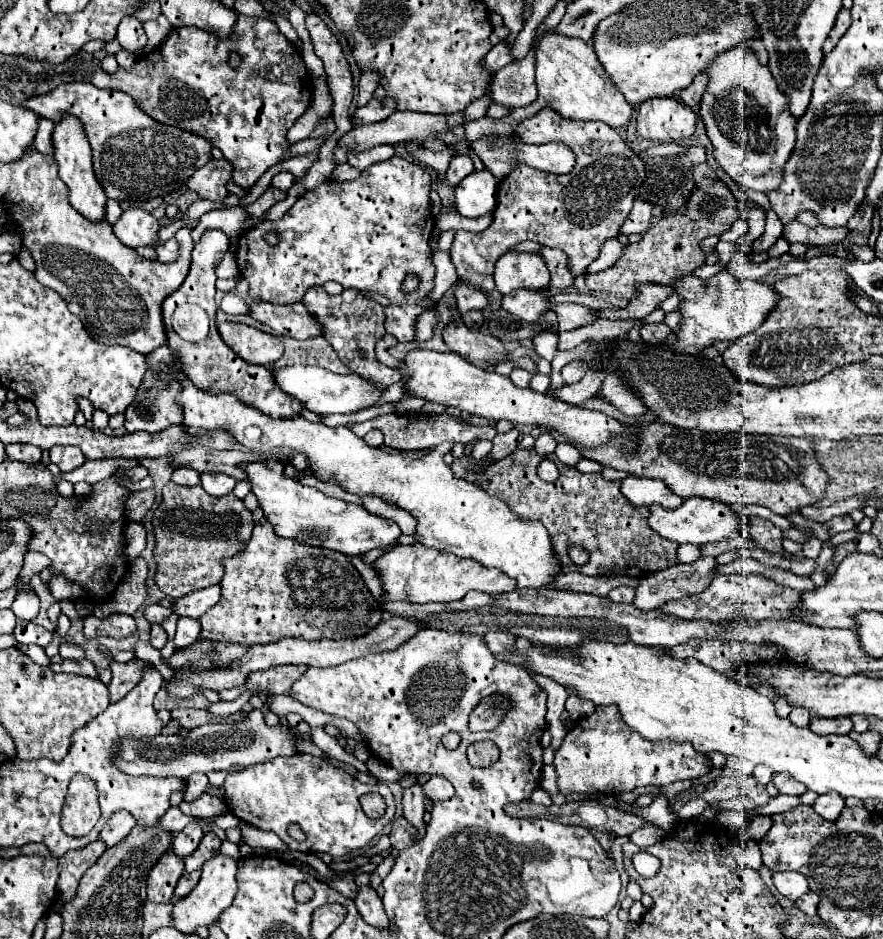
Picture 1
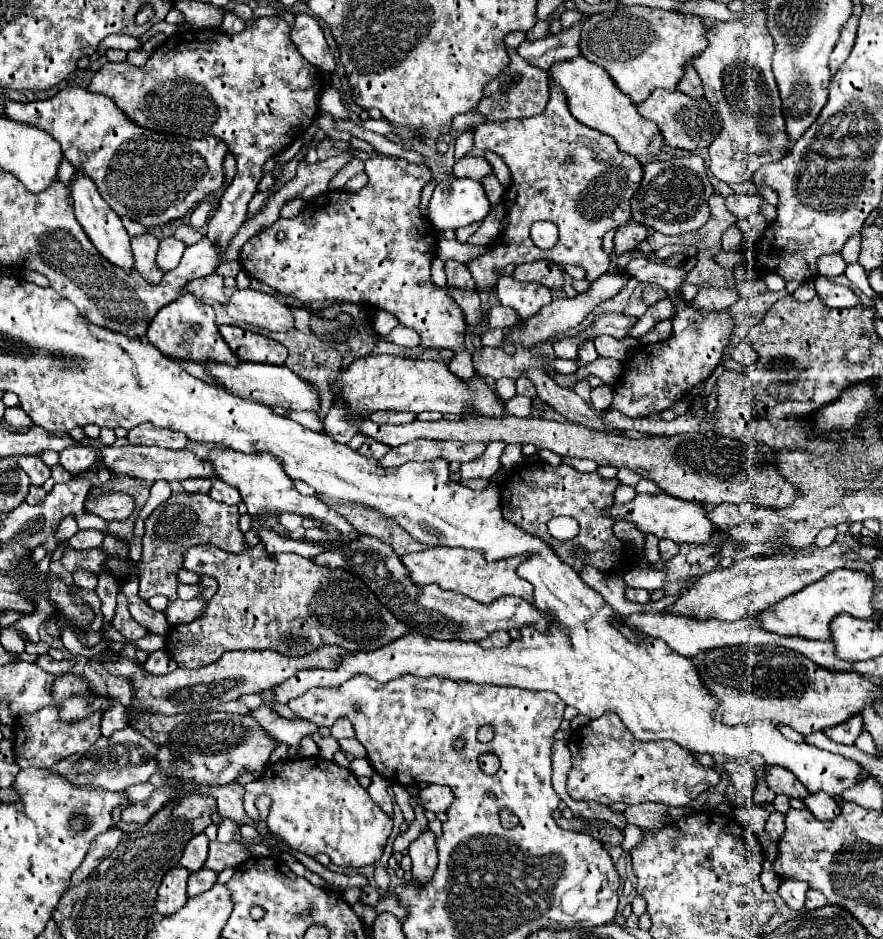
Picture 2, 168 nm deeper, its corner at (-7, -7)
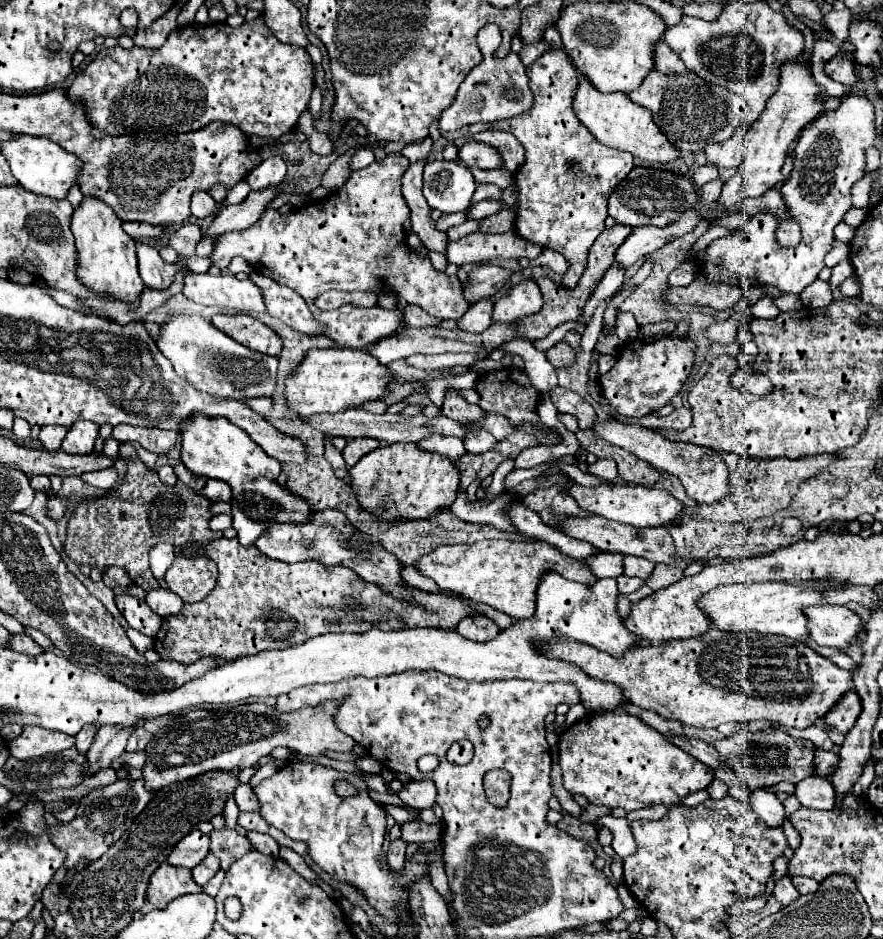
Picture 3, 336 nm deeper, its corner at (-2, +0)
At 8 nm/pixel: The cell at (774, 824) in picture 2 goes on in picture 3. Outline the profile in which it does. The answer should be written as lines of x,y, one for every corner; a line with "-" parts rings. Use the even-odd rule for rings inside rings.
763,789
753,791
753,795
751,795
751,807
759,815
759,819
763,823
767,823
769,827
781,827
783,821
785,821
783,803
773,793
767,793

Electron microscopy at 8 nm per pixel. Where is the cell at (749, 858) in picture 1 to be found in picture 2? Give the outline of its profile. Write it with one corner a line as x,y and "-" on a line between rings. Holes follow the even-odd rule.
764,870
760,874
760,880
762,880
762,886
764,886
764,890
768,894
774,894
778,890
778,886
780,886
780,878
774,872
768,872
768,870

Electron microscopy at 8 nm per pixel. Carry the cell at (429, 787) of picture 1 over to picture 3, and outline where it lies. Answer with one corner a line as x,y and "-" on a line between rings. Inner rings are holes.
409,781
399,793
399,799
403,801
405,807
413,807
419,811
433,807
435,797
437,797
437,787
433,781

